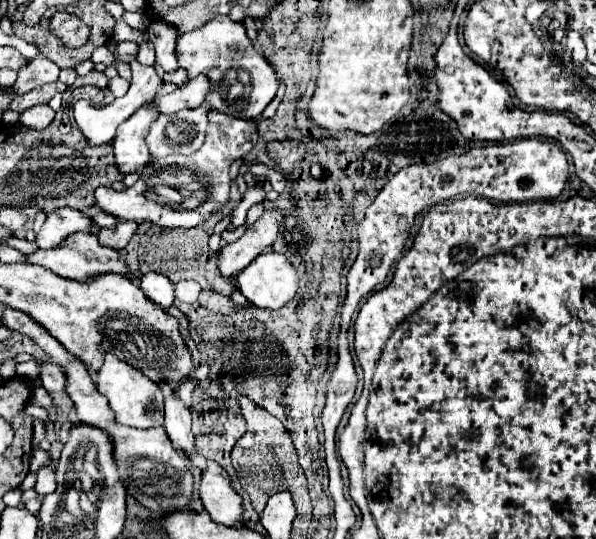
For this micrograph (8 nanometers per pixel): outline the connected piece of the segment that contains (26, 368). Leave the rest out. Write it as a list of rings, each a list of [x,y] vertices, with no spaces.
[[[28,361],[19,363],[16,370],[16,375],[19,377],[27,377],[35,379],[39,374],[42,363],[36,363],[35,361]]]

